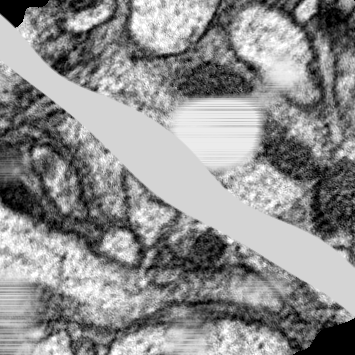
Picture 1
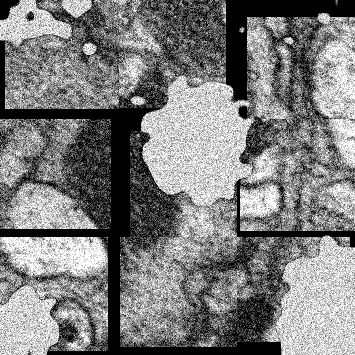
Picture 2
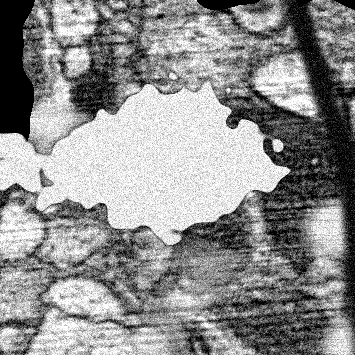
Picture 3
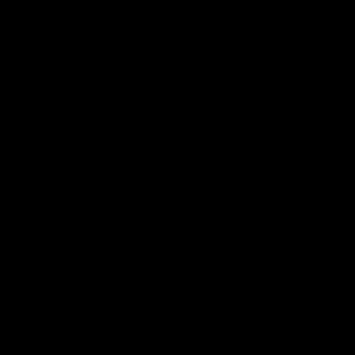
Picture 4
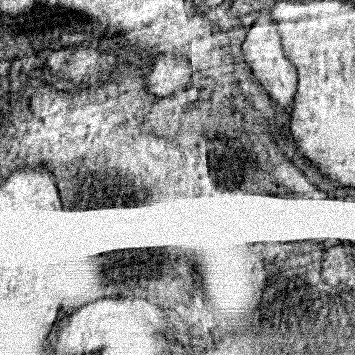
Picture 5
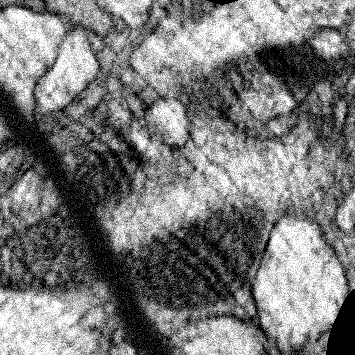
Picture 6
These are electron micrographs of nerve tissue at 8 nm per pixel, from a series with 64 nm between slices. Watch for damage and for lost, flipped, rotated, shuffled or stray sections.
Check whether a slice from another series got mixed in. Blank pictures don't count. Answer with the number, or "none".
none

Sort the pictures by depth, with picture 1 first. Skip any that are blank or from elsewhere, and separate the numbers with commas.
1, 5, 6, 2, 3

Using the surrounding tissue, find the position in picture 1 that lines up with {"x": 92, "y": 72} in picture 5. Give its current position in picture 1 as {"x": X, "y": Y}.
{"x": 66, "y": 183}

